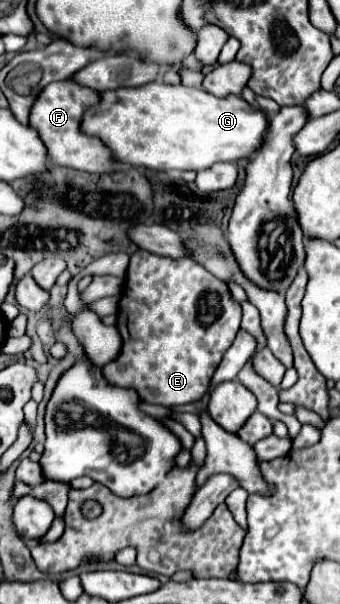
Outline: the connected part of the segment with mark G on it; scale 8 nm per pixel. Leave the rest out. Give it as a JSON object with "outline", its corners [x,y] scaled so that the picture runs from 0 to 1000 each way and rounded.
{"outline":[[[438,136],[403,146],[291,152],[291,172],[262,175],[238,219],[291,228],[356,272],[444,281],[597,281],[638,268],[732,262],[785,219],[785,195],[715,162],[638,162],[591,146]]]}

